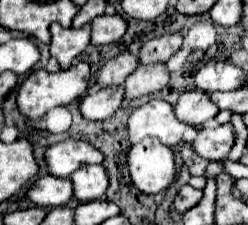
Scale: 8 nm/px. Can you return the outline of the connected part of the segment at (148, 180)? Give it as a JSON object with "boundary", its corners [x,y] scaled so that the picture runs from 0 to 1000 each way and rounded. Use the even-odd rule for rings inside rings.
{"boundary":[[[589,613],[524,658],[516,747],[532,809],[581,862],[637,862],[710,791],[702,684],[629,613]]]}

